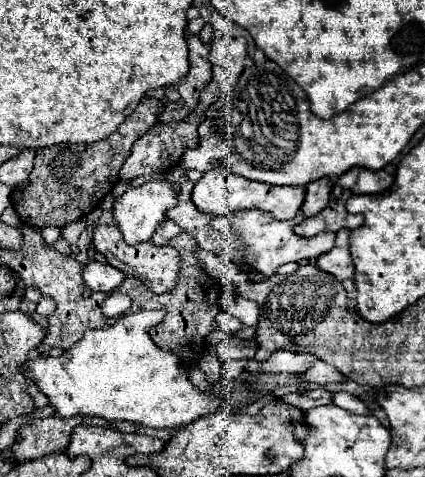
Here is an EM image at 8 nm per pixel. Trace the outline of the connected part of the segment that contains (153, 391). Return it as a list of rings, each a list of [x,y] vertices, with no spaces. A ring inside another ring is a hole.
[[[147,310],[127,314],[107,328],[89,330],[87,334],[83,334],[83,338],[75,346],[71,346],[71,350],[67,350],[59,358],[39,356],[37,360],[27,360],[25,364],[21,364],[19,370],[21,374],[25,374],[29,382],[37,386],[39,392],[47,396],[51,408],[55,410],[53,416],[57,418],[99,416],[111,422],[129,420],[129,422],[151,426],[151,428],[179,428],[205,414],[217,412],[221,406],[221,398],[209,392],[197,390],[187,380],[187,368],[179,362],[179,358],[155,346],[155,342],[149,336],[151,320],[153,320],[153,312],[147,312]]]

